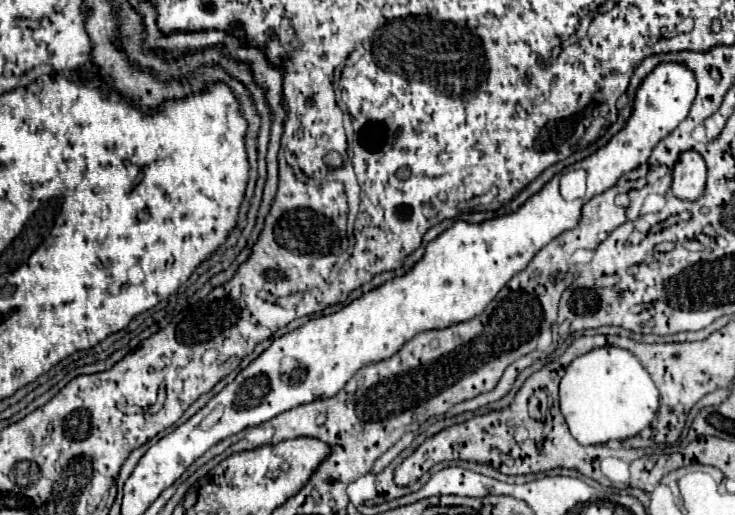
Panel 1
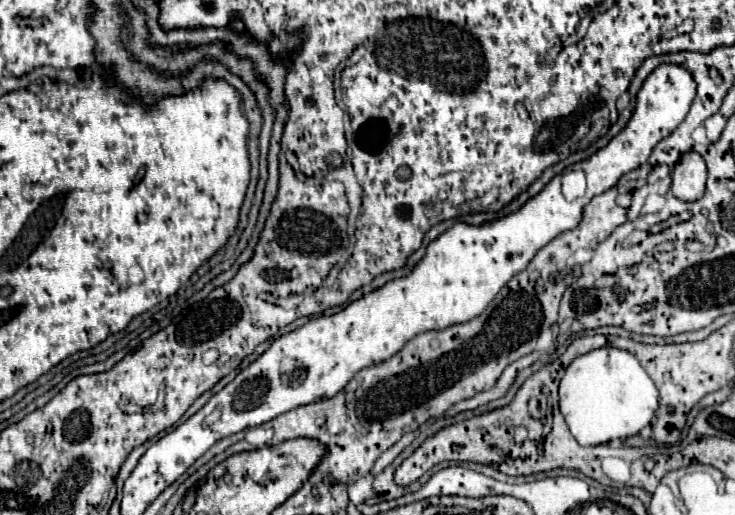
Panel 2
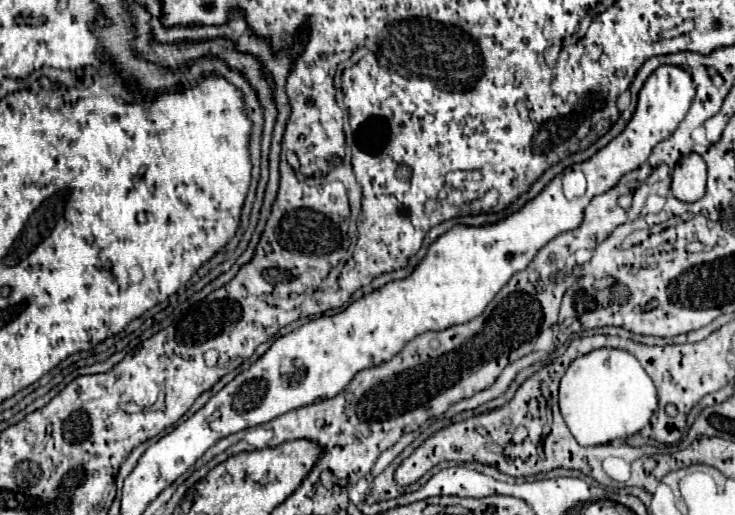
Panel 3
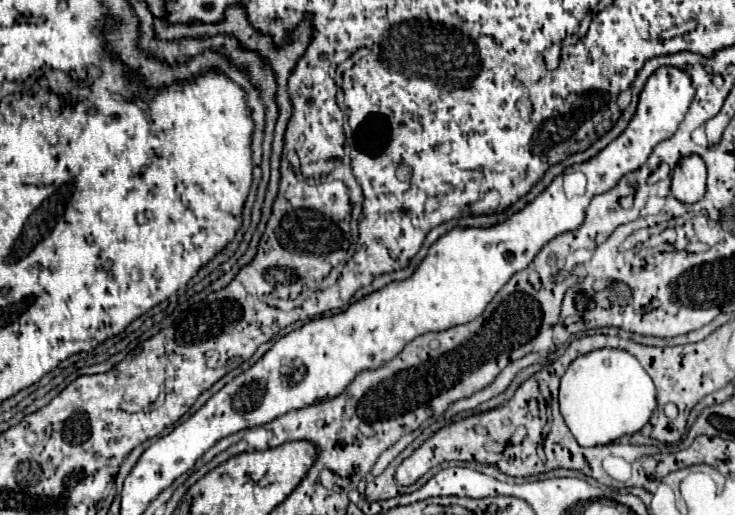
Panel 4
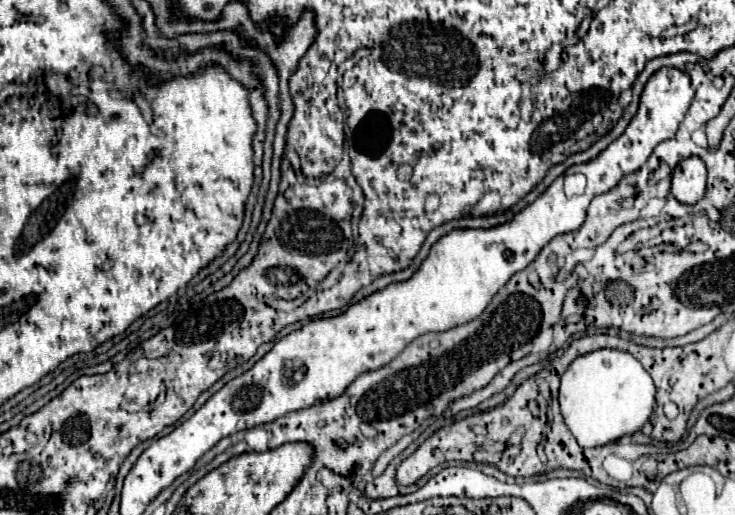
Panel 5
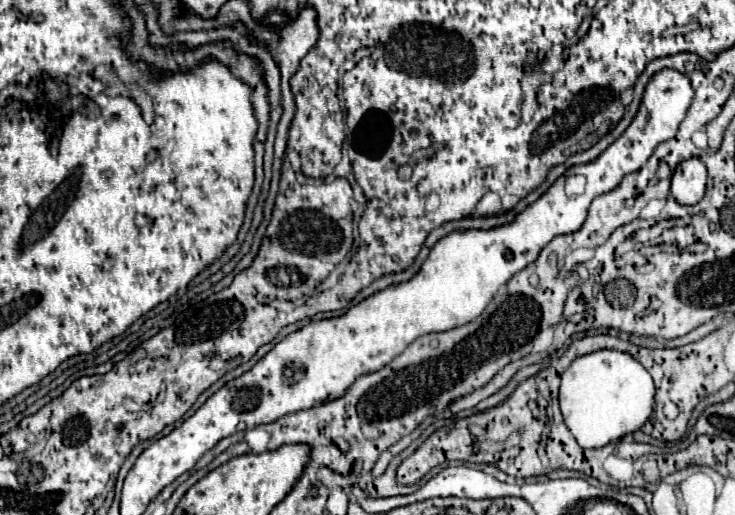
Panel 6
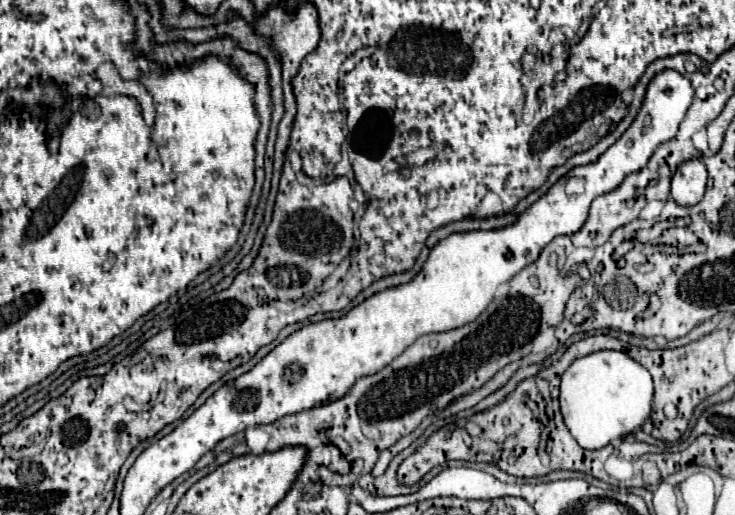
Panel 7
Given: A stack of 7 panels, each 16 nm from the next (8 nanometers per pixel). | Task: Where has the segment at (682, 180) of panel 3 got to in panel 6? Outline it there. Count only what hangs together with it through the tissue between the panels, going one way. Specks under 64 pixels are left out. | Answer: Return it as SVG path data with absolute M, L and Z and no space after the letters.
M688 158L672 174L672 196L680 204L696 204L704 198L706 166L700 158Z

